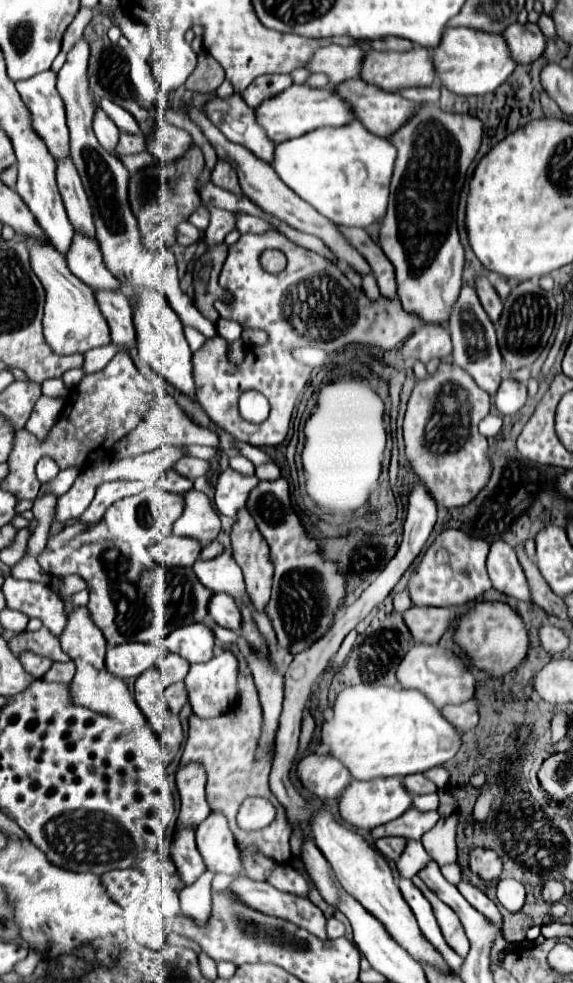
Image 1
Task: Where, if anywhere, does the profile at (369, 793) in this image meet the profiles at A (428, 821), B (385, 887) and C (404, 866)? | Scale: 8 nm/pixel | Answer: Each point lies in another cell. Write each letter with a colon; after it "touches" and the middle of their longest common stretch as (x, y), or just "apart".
A: touches (391, 820)
B: touches (347, 825)
C: apart

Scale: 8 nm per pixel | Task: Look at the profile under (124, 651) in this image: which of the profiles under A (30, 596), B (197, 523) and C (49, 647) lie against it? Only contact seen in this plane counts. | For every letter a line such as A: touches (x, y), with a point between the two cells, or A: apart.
A: apart
B: apart
C: apart

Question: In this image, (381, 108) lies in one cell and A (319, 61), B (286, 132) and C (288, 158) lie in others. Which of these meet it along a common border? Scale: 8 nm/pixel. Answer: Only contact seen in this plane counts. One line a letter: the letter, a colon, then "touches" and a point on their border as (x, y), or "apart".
A: touches (345, 80)
B: touches (345, 101)
C: touches (370, 131)

